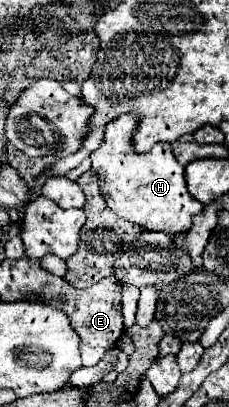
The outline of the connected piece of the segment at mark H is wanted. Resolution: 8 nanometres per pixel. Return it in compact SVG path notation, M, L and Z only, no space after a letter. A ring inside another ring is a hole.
M122 115L106 125L104 141L90 155L92 169L100 177L100 191L108 207L118 217L148 231L162 231L174 239L190 229L192 217L202 213L204 205L188 193L184 167L176 161L170 143L158 143L148 153L136 153L128 145L128 127L134 127L134 121L136 117Z

